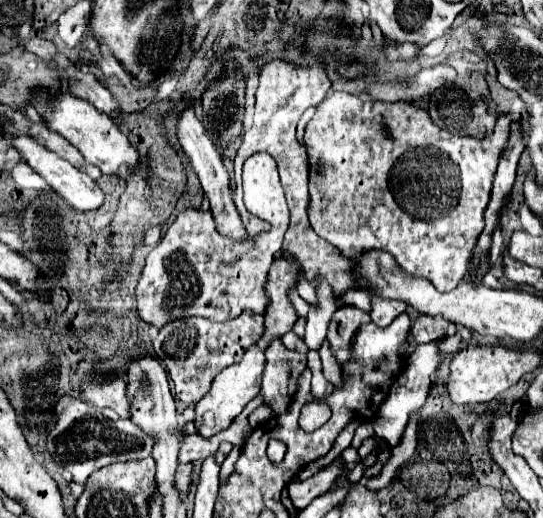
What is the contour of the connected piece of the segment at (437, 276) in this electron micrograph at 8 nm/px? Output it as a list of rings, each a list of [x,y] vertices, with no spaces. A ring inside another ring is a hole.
[[[341,91],[329,93],[317,105],[303,135],[309,155],[309,221],[313,229],[351,263],[357,263],[361,253],[369,249],[389,251],[405,273],[429,279],[437,291],[453,291],[463,281],[471,251],[483,231],[483,211],[489,203],[495,169],[509,137],[509,125],[517,117],[519,113],[499,117],[495,133],[477,141],[439,129],[427,109],[411,103],[383,103]],[[383,127],[389,127],[391,137],[385,137]]]

